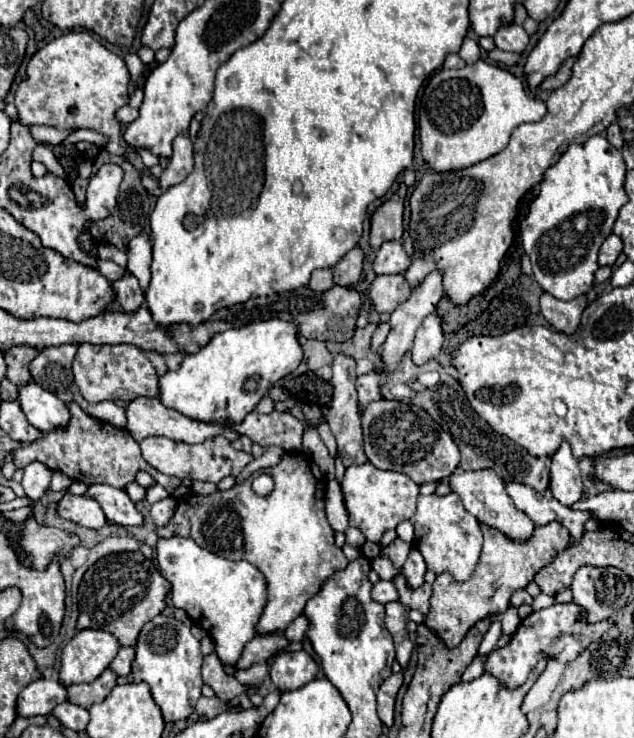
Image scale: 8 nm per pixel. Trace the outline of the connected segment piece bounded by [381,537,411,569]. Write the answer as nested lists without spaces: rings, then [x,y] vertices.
[[[397,537],[391,545],[387,545],[387,547],[381,549],[381,555],[387,555],[387,557],[391,559],[391,563],[393,563],[397,569],[401,569],[403,563],[405,563],[405,559],[407,559],[407,555],[409,555],[409,551],[411,551],[411,545],[405,543],[405,541],[401,541],[401,539]]]

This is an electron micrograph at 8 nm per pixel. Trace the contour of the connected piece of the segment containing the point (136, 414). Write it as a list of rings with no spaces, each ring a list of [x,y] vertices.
[[[137,397],[137,399],[129,401],[127,407],[125,407],[125,413],[127,413],[127,431],[133,435],[135,441],[143,441],[143,439],[155,435],[165,436],[173,441],[181,441],[181,443],[203,443],[209,437],[223,435],[223,437],[227,437],[233,443],[233,439],[239,439],[241,437],[229,425],[223,427],[223,425],[213,425],[213,423],[193,421],[193,419],[181,415],[179,411],[167,409],[159,399],[151,399],[151,397]]]

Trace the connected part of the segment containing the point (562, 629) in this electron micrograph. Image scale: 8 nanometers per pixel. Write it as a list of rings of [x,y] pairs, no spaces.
[[[555,603],[547,609],[541,611],[533,611],[529,617],[525,617],[517,631],[513,633],[511,641],[501,647],[495,649],[487,661],[485,661],[485,673],[493,675],[495,679],[501,679],[501,683],[505,683],[505,687],[519,687],[527,681],[527,675],[533,671],[533,667],[537,665],[537,659],[549,657],[549,659],[557,659],[559,663],[569,663],[575,657],[579,657],[585,647],[593,641],[597,641],[605,631],[609,631],[613,627],[613,623],[609,619],[597,621],[597,623],[589,623],[583,621],[583,607],[577,607],[577,603]]]

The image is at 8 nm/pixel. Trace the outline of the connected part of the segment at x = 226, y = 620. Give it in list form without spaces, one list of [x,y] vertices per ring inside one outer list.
[[[191,537],[159,539],[157,561],[161,575],[171,581],[171,601],[175,607],[185,609],[191,621],[203,627],[215,641],[219,659],[235,667],[245,643],[255,633],[255,625],[267,603],[267,583],[257,567],[249,561],[229,561],[215,553],[201,549]]]

